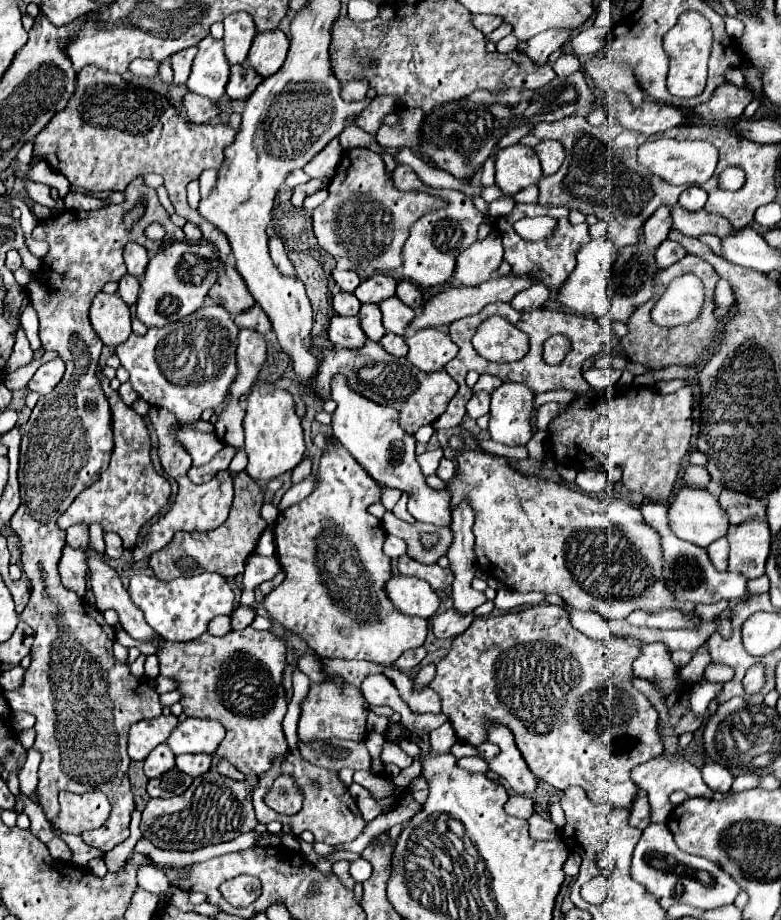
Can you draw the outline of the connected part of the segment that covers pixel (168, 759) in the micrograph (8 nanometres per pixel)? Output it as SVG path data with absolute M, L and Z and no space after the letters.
M159 744L151 754L143 760L143 772L147 778L159 778L163 772L175 766L175 754L167 744Z

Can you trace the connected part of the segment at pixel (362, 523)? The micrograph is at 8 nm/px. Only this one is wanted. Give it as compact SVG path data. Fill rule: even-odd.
M333 438L333 446L329 448L329 450L325 450L323 452L323 456L321 456L321 462L319 462L319 470L317 470L317 474L319 474L319 484L317 484L317 488L305 498L305 500L301 500L301 502L297 502L297 504L293 504L293 506L289 506L287 510L283 510L281 514L279 514L279 518L277 518L277 524L275 524L275 542L277 542L277 560L279 560L279 564L287 570L287 578L271 592L271 594L267 594L265 596L265 600L263 600L263 606L265 606L265 610L271 614L271 618L275 620L275 622L279 622L279 624L283 624L285 628L289 628L289 630L293 630L293 632L297 632L307 644L309 644L309 648L319 656L319 658L345 658L345 660L367 660L367 662L375 662L375 664L381 664L383 666L383 674L387 676L387 678L391 678L391 682L393 682L393 686L399 690L399 696L403 698L403 702L411 708L411 712L413 714L425 714L425 712L431 712L431 710L441 710L441 698L439 698L439 694L435 694L435 690L431 690L429 686L427 688L423 688L423 690L415 690L415 684L413 684L413 678L409 676L409 674L405 674L405 672L401 672L401 670L397 670L395 668L395 662L397 662L397 658L405 652L405 650L409 650L409 648L417 648L417 646L421 646L423 642L425 642L425 636L427 636L427 620L423 620L423 618L419 618L419 616L405 616L405 614L401 614L399 610L395 610L395 606L391 604L391 600L387 598L387 594L385 594L385 590L383 590L383 584L391 578L391 560L383 554L383 550L381 550L381 546L383 546L383 540L385 540L385 532L383 532L383 528L381 528L381 522L375 518L375 516L371 516L369 512L367 512L367 508L371 506L371 504L375 504L375 502L379 502L379 496L381 496L381 488L379 488L379 484L377 482L373 482L373 478L355 462L355 458L351 458L351 454L347 454L347 450ZM343 534L353 534L353 544L343 536Z

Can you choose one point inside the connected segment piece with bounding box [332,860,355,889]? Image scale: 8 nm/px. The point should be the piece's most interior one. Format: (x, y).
(341, 868)

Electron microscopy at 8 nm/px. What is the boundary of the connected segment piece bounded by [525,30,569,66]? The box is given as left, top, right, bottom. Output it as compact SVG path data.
M547 30L545 34L539 34L539 36L531 38L531 40L527 40L527 52L525 52L525 54L527 54L535 64L543 66L543 64L547 64L549 54L555 52L555 50L559 50L561 44L563 44L567 38L569 38L569 34L563 32L563 30Z

